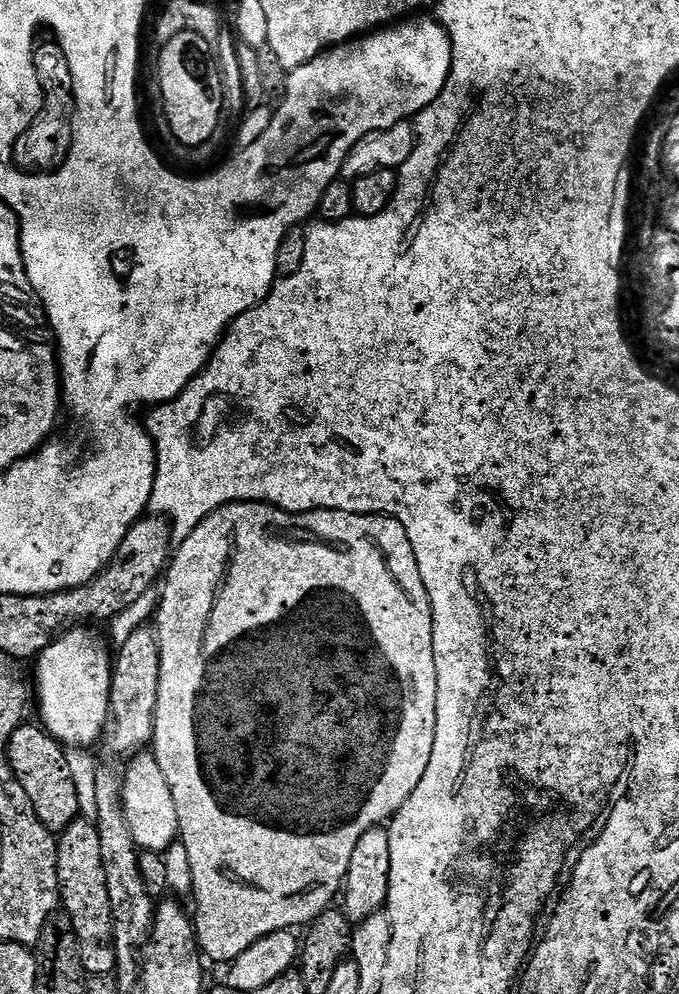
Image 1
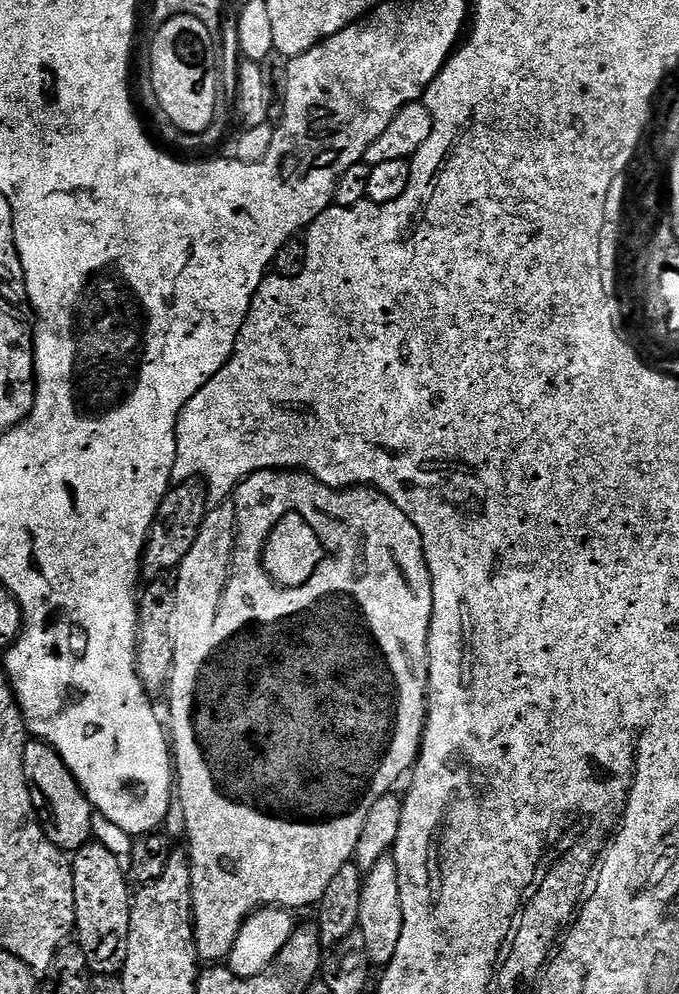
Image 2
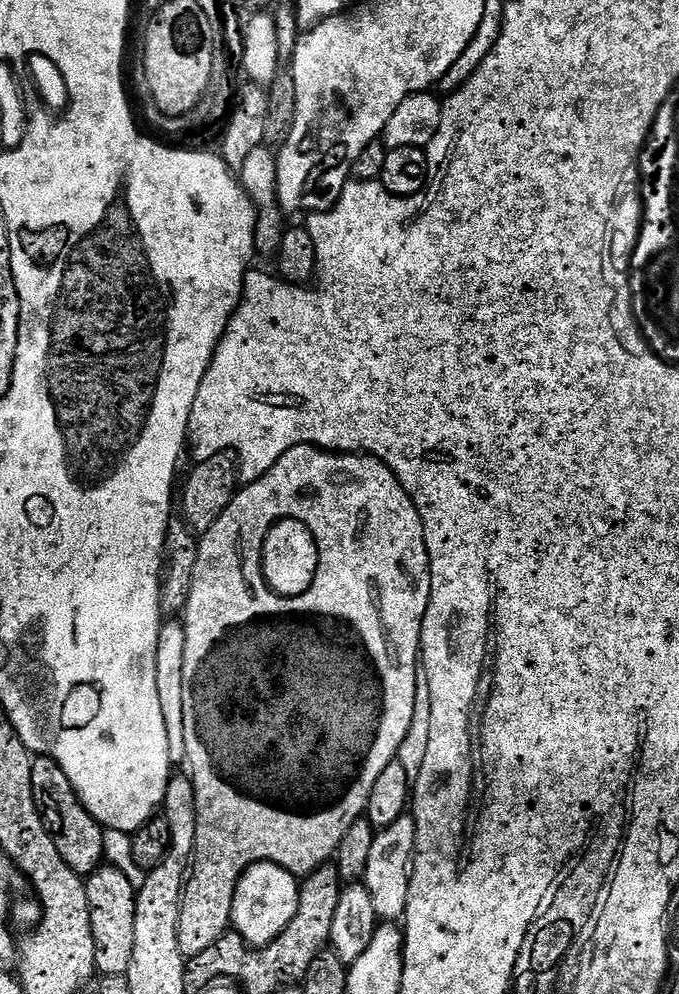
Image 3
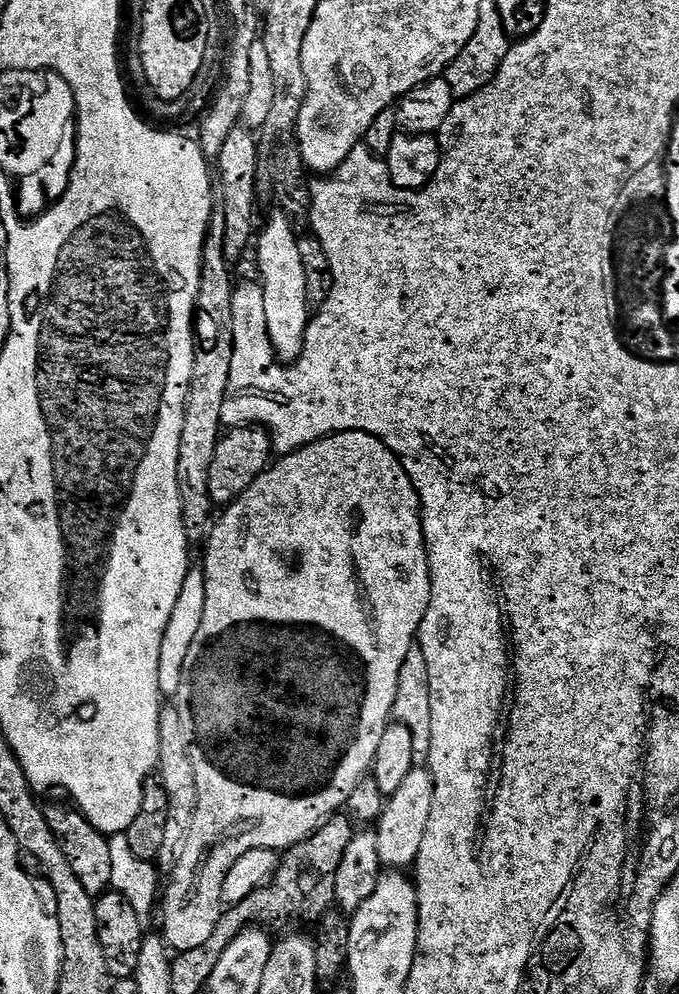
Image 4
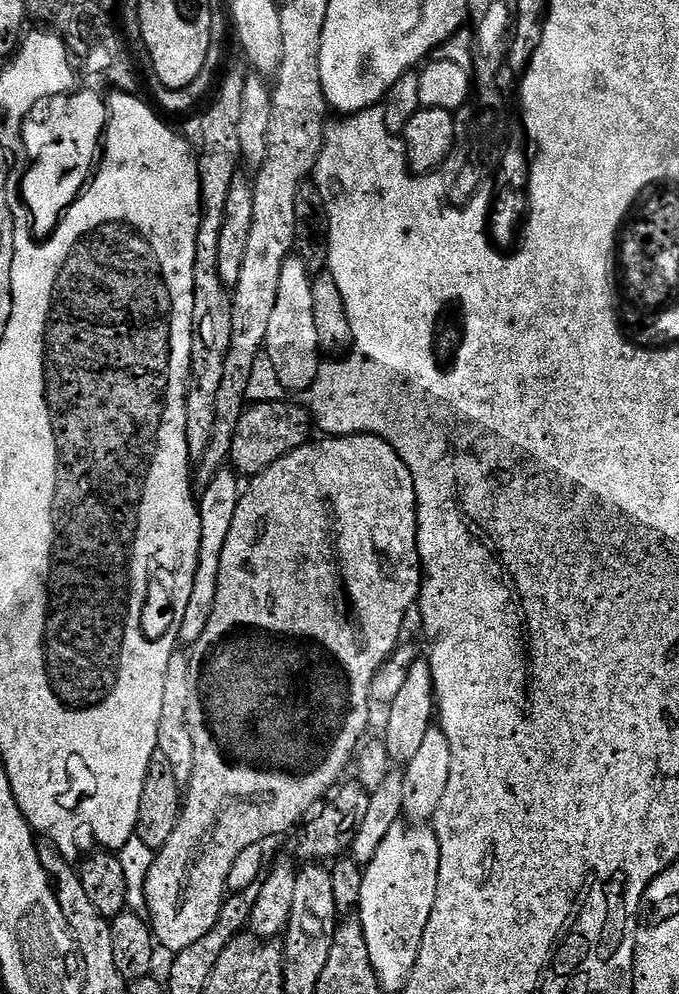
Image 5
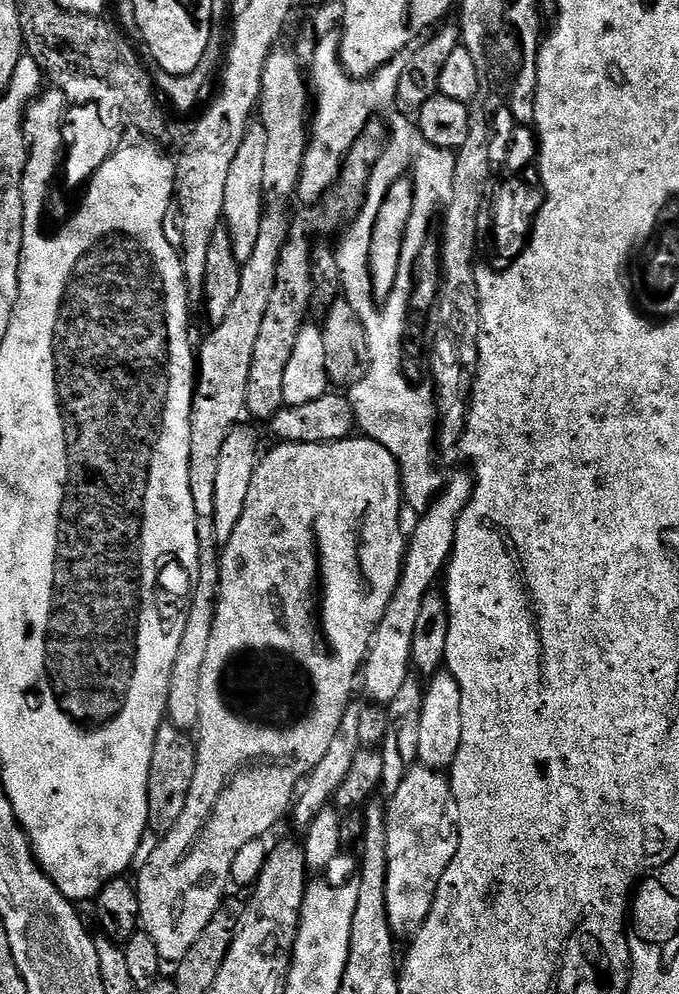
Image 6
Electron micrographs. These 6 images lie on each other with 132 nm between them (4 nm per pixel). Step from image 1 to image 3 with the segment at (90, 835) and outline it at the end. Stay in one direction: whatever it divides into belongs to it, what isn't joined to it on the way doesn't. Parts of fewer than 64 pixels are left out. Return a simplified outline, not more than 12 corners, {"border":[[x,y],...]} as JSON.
{"border":[[102,866],[86,880],[101,977],[127,976],[138,889]]}

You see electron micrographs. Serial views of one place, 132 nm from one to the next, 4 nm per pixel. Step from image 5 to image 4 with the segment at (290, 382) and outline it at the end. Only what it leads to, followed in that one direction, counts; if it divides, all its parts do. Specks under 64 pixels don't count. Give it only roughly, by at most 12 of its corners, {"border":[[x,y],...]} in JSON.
{"border":[[283,214],[254,244],[276,359],[294,364],[308,329],[310,274]]}

